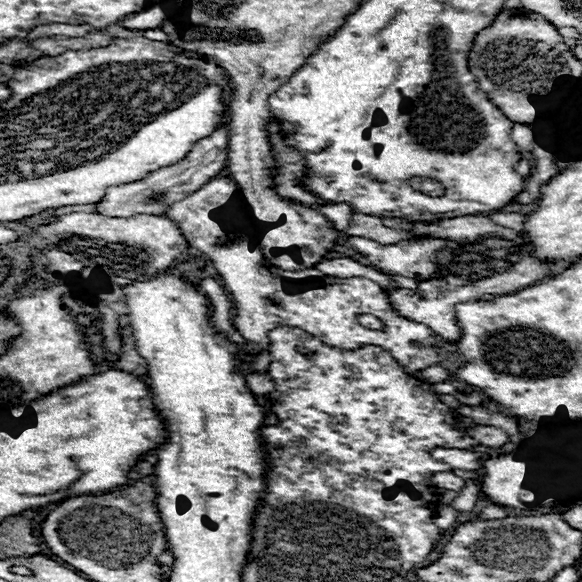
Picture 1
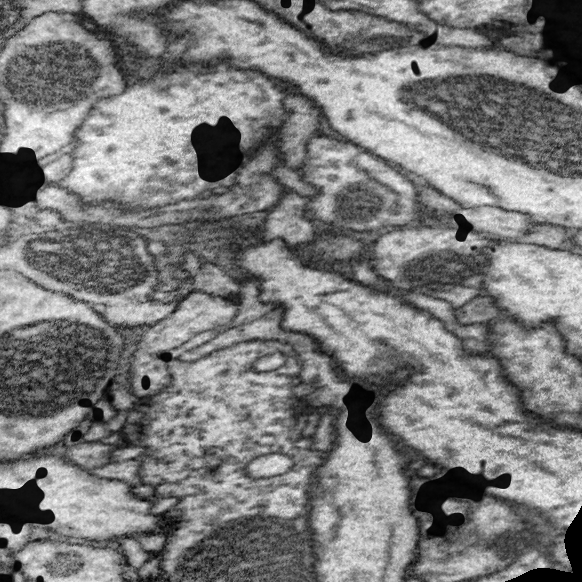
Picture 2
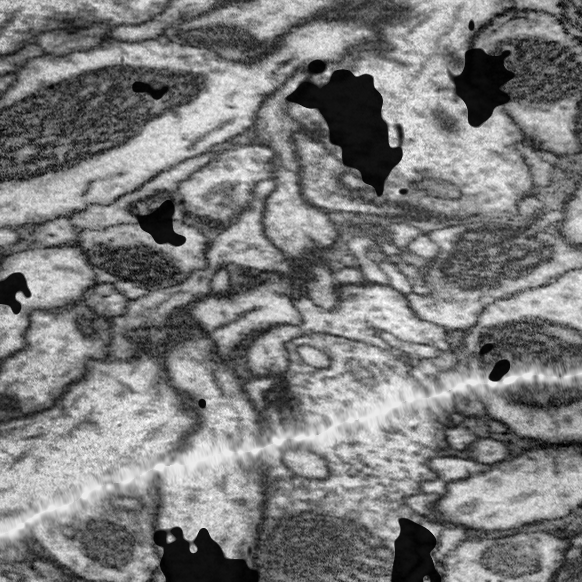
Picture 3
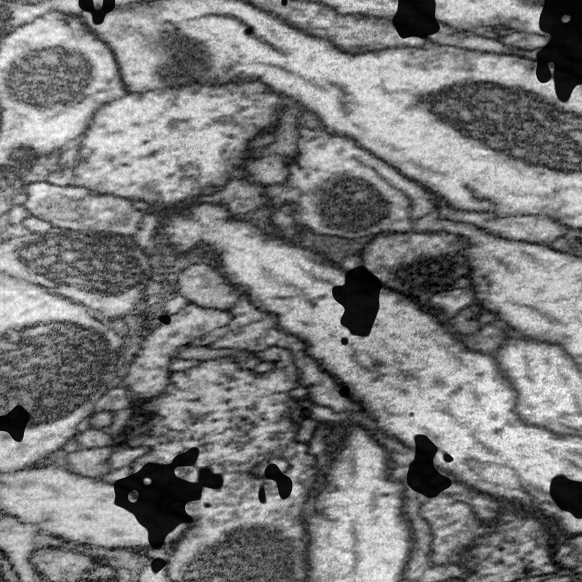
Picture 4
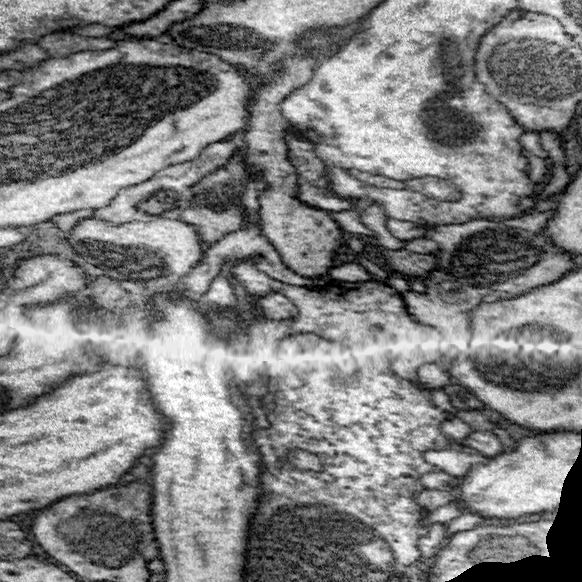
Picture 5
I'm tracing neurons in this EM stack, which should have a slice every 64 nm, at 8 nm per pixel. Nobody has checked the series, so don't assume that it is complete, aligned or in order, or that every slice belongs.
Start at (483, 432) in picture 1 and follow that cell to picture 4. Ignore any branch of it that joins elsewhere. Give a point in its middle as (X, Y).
(92, 463)

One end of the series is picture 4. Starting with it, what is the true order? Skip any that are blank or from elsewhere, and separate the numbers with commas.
4, 2, 3, 5, 1

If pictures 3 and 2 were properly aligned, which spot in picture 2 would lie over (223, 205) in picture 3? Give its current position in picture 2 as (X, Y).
(364, 206)

